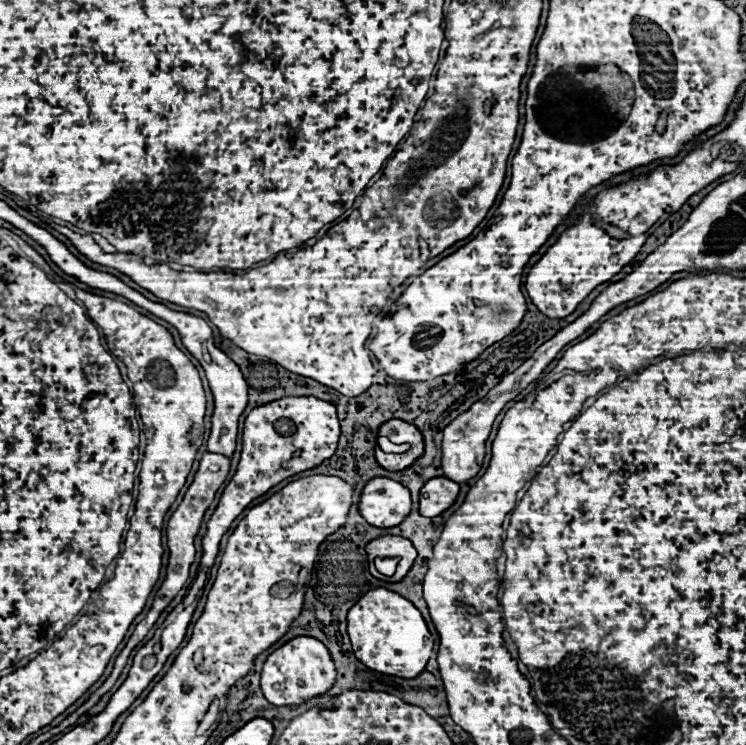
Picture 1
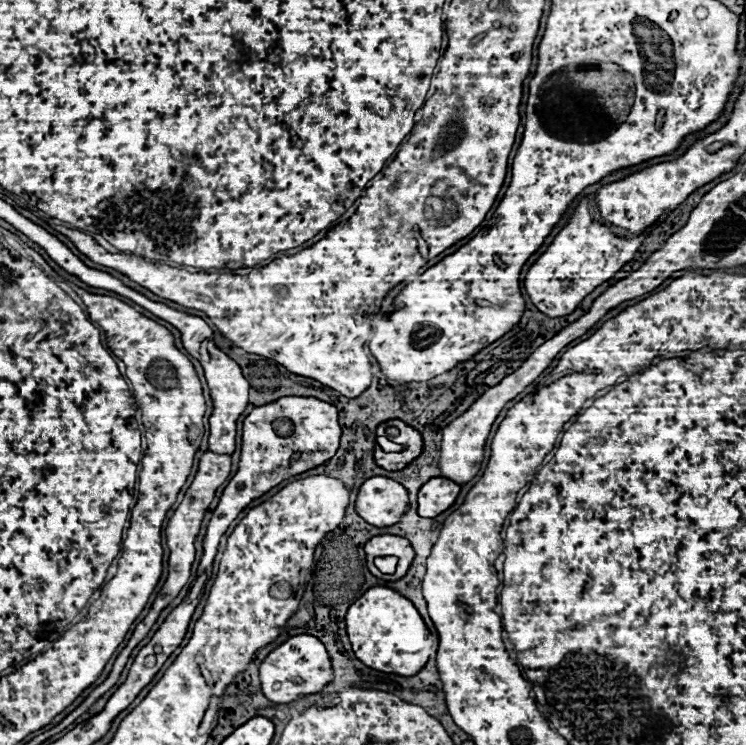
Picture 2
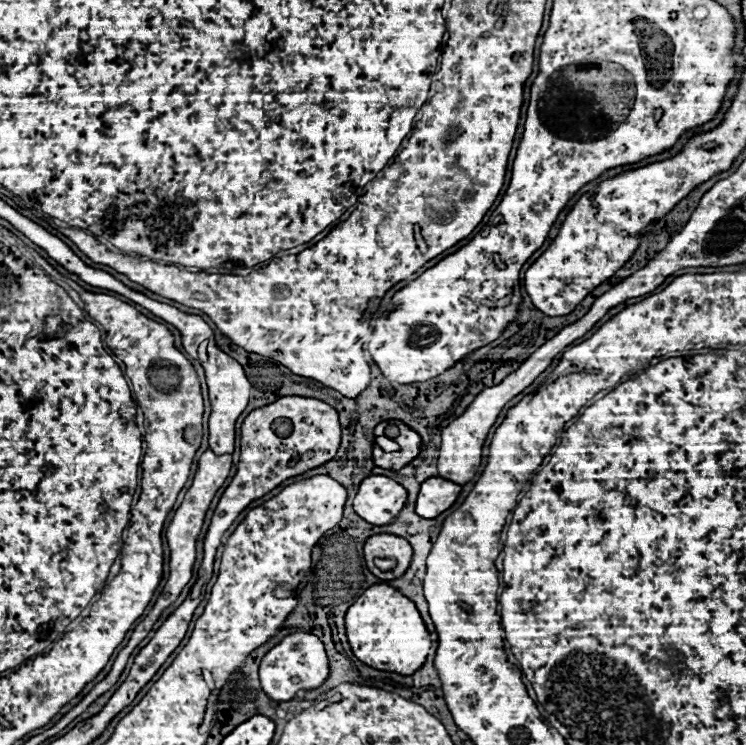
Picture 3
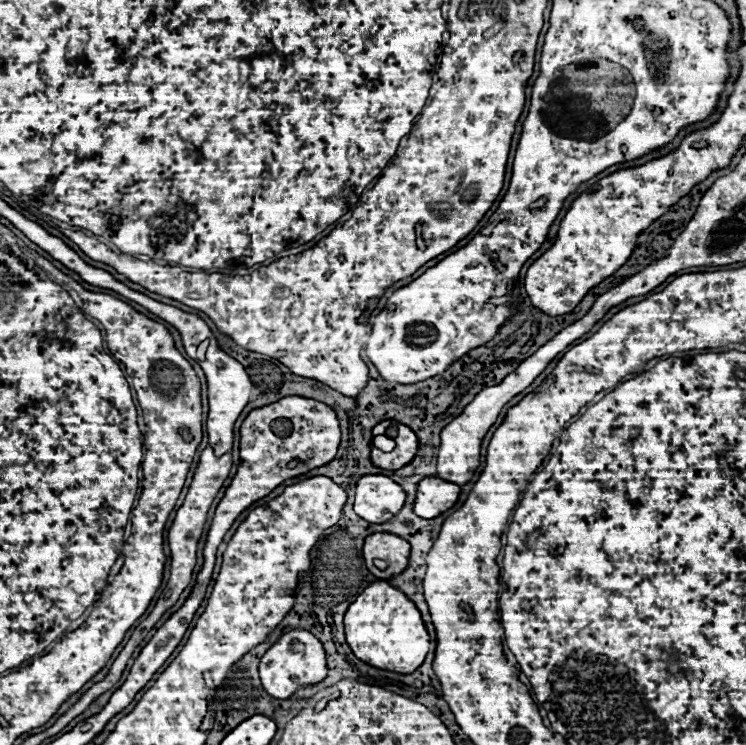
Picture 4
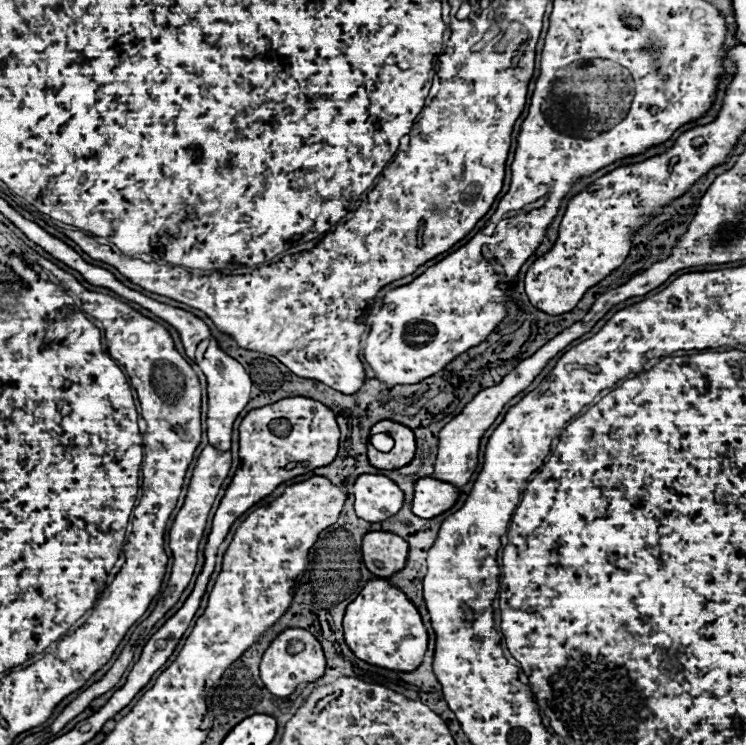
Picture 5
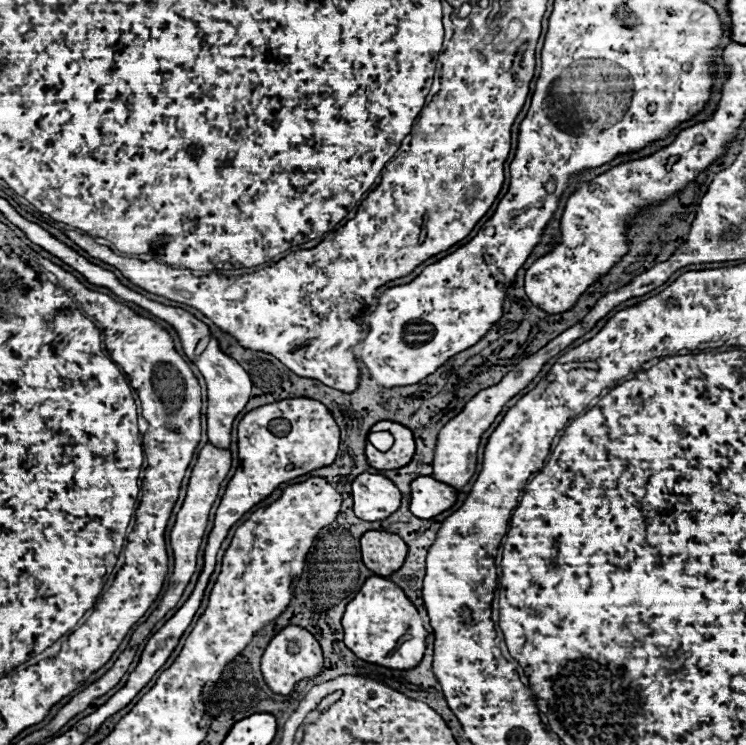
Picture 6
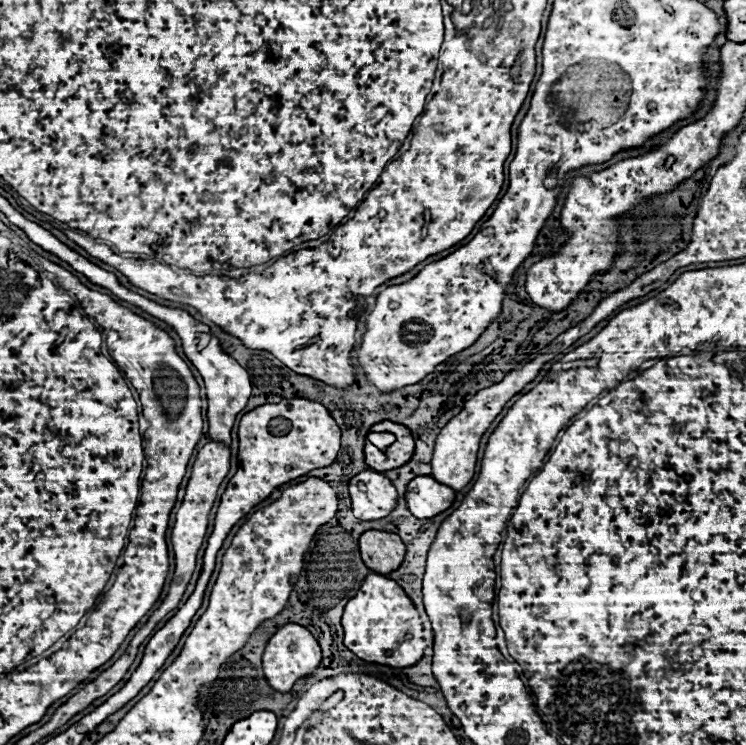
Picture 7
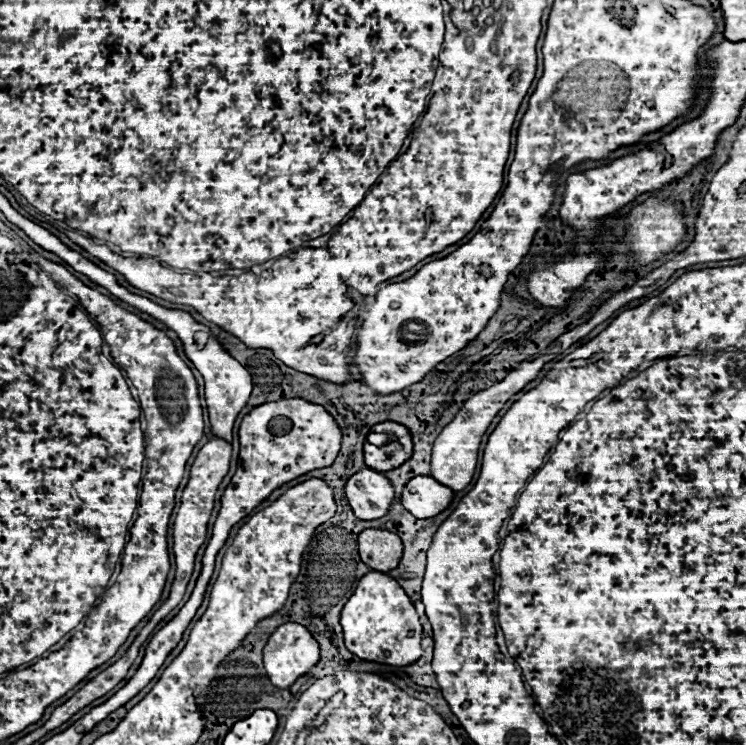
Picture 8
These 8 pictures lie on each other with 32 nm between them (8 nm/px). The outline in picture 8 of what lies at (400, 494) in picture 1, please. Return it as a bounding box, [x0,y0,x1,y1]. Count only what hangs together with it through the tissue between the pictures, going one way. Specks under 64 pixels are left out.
[346,468,396,520]

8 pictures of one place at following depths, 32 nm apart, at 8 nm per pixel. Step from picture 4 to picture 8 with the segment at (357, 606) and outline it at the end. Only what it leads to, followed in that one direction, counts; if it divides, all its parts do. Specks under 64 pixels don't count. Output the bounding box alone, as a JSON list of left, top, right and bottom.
[340,572,422,666]

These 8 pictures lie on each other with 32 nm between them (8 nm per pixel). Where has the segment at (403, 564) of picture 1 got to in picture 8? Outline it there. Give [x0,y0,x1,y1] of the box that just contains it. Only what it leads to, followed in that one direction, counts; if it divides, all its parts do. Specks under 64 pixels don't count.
[358,528,404,574]

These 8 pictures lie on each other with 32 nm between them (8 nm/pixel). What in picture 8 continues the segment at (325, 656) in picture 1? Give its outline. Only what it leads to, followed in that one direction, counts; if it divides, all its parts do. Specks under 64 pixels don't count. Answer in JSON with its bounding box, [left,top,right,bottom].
[264,622,320,690]

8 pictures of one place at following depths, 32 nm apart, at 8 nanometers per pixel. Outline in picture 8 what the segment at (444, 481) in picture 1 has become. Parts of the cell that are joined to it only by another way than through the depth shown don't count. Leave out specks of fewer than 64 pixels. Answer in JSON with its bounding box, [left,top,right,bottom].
[402,476,454,518]

